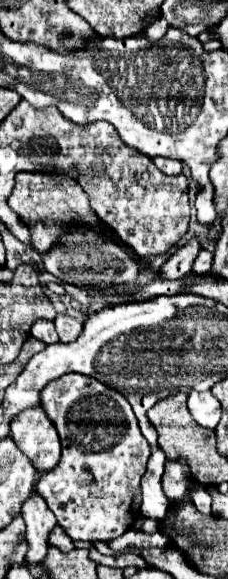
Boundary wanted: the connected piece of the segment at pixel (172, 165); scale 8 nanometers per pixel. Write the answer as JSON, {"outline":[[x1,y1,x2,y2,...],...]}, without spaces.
{"outline":[[163,157,153,159,153,163,155,163,155,165,159,167,159,171,163,171,165,175,179,175,179,173,181,173,181,167,183,167,183,163,181,163,181,161,163,159]]}

